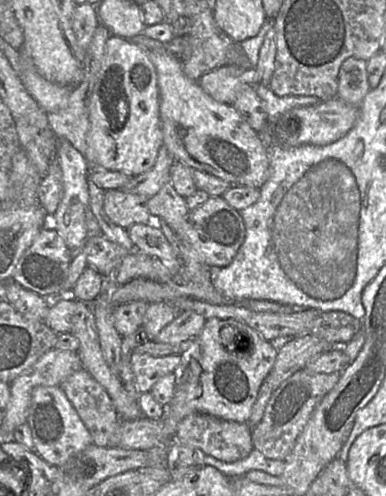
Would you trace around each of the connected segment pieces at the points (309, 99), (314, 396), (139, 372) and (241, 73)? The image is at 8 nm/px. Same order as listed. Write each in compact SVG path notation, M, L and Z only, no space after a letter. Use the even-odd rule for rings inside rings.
M254 85L255 90L263 102L264 109L268 114L268 122L274 122L285 110L297 106L314 105L321 100L315 96L277 96L269 86Z
M301 369L273 391L260 422L252 428L252 443L266 458L284 461L322 398L338 382L341 372L313 373Z
M130 352L129 361L135 376L139 393L150 392L152 386L164 375L174 373L182 364L182 355L172 354L155 357L138 352Z
M222 66L204 74L198 80L198 84L214 100L233 105L240 87L253 84L254 68Z

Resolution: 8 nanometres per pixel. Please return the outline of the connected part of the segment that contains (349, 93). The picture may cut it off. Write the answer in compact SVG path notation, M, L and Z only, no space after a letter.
M357 58L346 59L339 70L337 97L359 106L370 90L366 71L367 61Z

